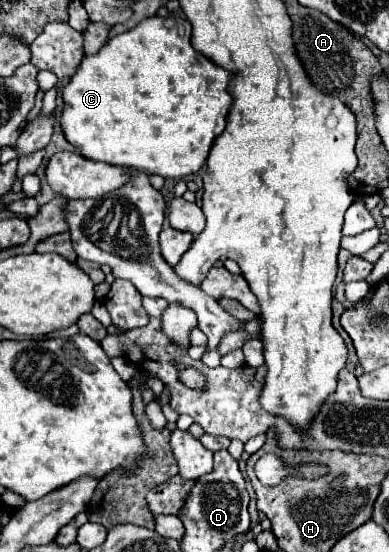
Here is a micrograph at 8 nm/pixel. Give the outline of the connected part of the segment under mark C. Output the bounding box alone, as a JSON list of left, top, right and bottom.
[61,16,231,178]

